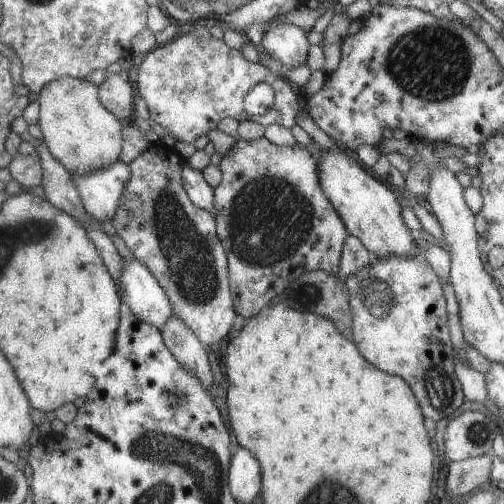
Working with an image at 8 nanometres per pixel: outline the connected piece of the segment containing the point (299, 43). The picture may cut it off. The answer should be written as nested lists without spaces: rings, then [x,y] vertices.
[[[273,23],[266,33],[260,33],[261,51],[286,69],[306,64],[310,45],[304,33],[294,25]]]

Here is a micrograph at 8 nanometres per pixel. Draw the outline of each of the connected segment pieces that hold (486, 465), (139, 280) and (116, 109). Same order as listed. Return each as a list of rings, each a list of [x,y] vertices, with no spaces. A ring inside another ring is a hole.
[[[493,451],[476,458],[448,462],[445,494],[452,502],[489,480]]]
[[[123,260],[120,294],[126,309],[142,322],[159,329],[172,314],[171,304],[151,272],[137,260]]]
[[[111,74],[100,85],[100,100],[103,106],[124,120],[134,112],[135,86],[124,74]]]

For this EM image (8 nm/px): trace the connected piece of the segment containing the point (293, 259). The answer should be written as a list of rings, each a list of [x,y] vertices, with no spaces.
[[[264,137],[236,142],[221,156],[221,181],[214,189],[213,213],[216,232],[229,250],[229,286],[233,286],[233,307],[236,314],[249,319],[260,313],[266,304],[289,282],[303,272],[321,271],[339,275],[340,252],[348,230],[343,220],[325,198],[317,180],[316,160],[303,146],[274,146]]]

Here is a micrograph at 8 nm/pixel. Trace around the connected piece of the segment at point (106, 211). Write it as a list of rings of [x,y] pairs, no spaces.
[[[117,160],[111,166],[93,170],[93,173],[71,172],[71,176],[79,188],[87,212],[110,228],[117,208],[120,208],[121,194],[131,178],[129,163]]]

